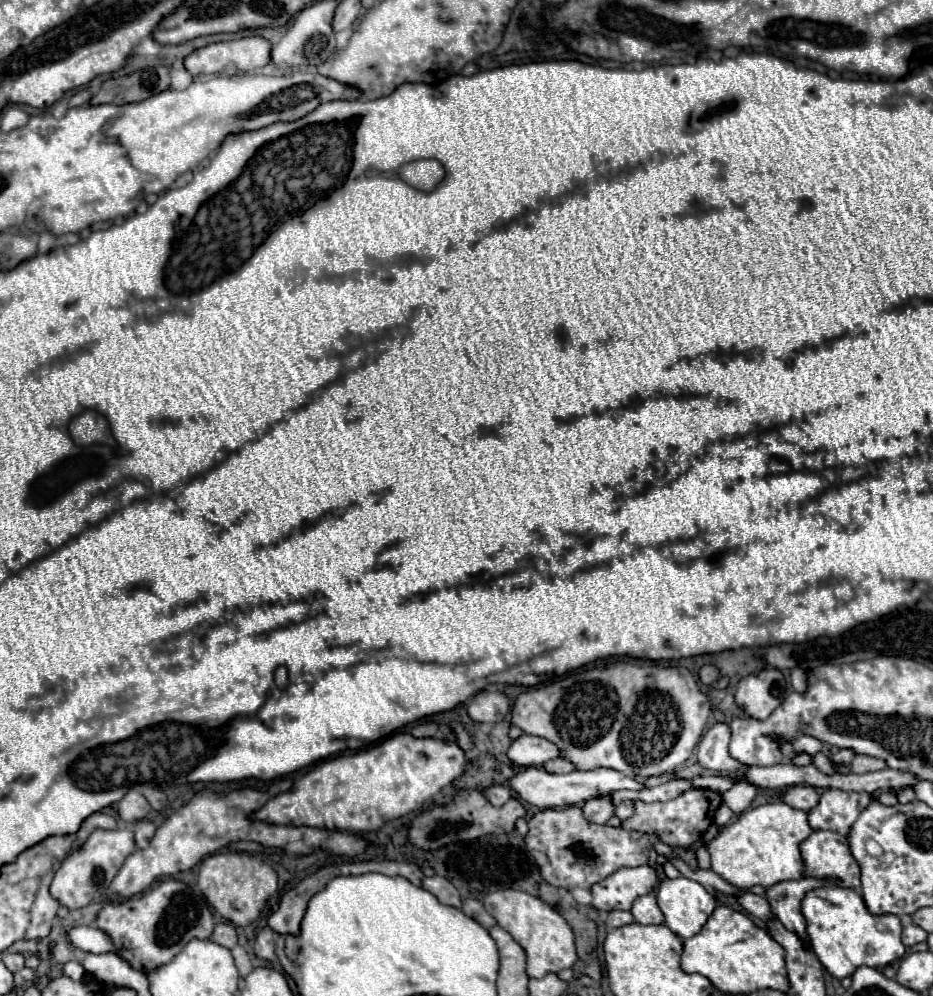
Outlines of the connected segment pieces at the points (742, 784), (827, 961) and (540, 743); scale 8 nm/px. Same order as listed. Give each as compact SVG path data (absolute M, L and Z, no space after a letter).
M738 779L734 787L722 795L722 801L734 811L734 815L740 815L744 809L750 807L754 797L756 797L756 787L750 787L746 779Z
M822 887L804 895L802 915L812 951L822 967L836 979L850 977L860 965L882 969L904 957L906 947L900 941L902 925L898 915L872 915L862 895L846 887Z
M532 735L518 737L516 741L512 741L512 747L508 749L508 759L520 767L540 767L542 763L556 757L558 747L554 747L554 743Z

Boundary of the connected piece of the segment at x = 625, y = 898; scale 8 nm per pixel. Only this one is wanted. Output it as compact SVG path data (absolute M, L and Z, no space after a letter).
M650 865L618 869L604 881L592 885L592 907L598 911L630 911L636 897L654 891L656 881L656 871Z

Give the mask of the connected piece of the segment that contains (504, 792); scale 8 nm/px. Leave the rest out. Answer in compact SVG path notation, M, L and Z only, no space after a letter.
M490 785L486 791L484 791L484 797L494 805L494 807L500 807L502 803L506 803L510 799L510 789L504 787L504 785Z

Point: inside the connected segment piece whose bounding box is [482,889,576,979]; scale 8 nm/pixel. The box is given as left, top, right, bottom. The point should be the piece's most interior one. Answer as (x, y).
(541, 931)

